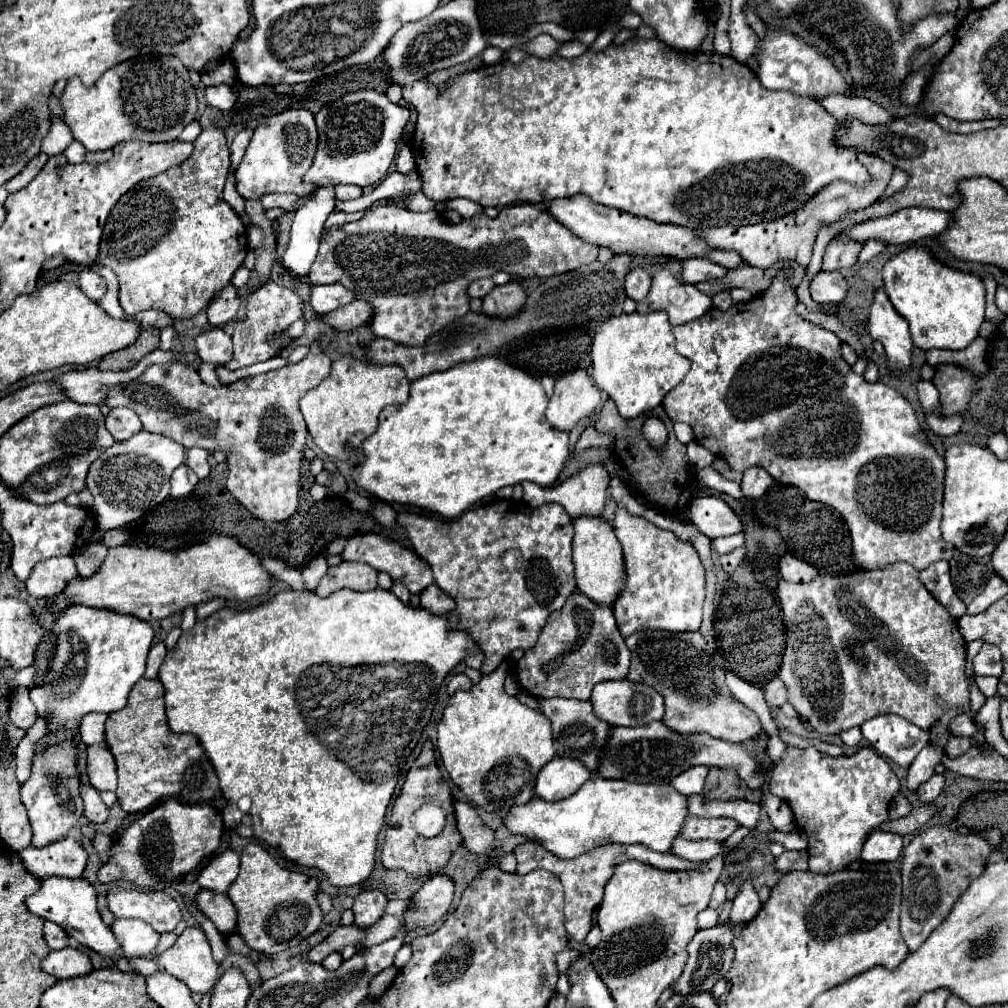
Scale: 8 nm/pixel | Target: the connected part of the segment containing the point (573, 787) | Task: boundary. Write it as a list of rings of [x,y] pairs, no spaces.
[[[553,758],[539,772],[535,794],[543,800],[557,802],[573,796],[589,778],[591,770],[583,762],[575,762],[575,758]]]

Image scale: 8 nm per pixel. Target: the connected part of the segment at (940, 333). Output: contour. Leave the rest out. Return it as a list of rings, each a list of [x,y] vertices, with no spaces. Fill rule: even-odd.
[[[923,246],[907,248],[883,266],[885,292],[895,310],[909,322],[911,340],[921,350],[963,350],[977,336],[985,318],[985,288],[977,274],[941,264]]]

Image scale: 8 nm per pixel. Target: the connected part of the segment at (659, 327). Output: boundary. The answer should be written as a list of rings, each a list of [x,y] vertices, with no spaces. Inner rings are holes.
[[[663,310],[621,314],[605,320],[595,332],[591,362],[595,384],[609,394],[625,418],[635,418],[659,406],[663,396],[677,386],[691,368],[691,360],[675,350],[673,328]]]

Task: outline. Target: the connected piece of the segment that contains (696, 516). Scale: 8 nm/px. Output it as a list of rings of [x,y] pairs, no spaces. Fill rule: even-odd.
[[[715,496],[693,498],[687,516],[707,538],[743,532],[743,522],[739,520],[739,516],[731,510],[731,506],[725,500]]]

